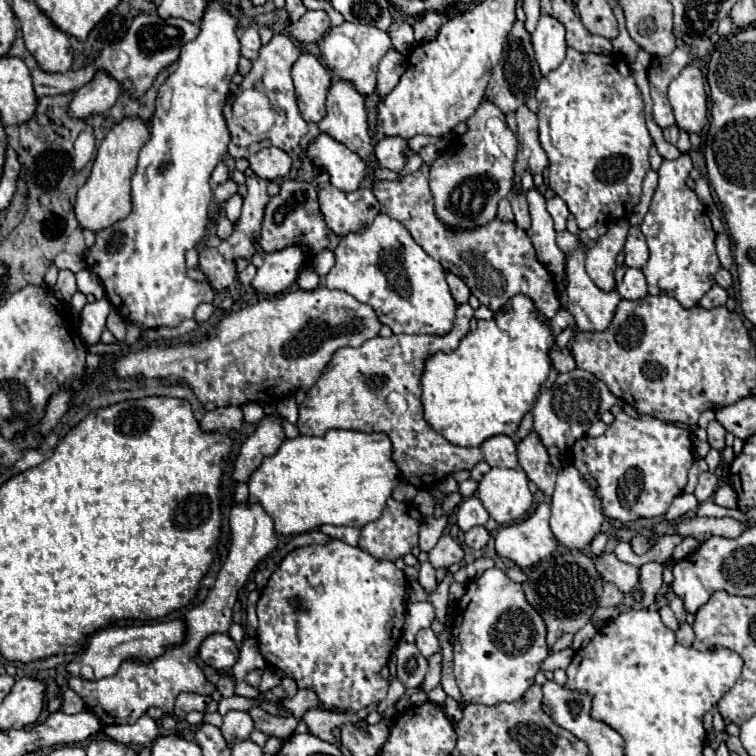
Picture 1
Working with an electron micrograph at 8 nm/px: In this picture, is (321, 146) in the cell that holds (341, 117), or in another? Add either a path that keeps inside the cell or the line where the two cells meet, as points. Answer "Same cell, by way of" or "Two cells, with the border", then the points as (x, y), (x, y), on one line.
Two cells, with the border (321, 133), (332, 137), (333, 140), (338, 141), (342, 145), (346, 145), (348, 149), (355, 151), (363, 158), (370, 158)

